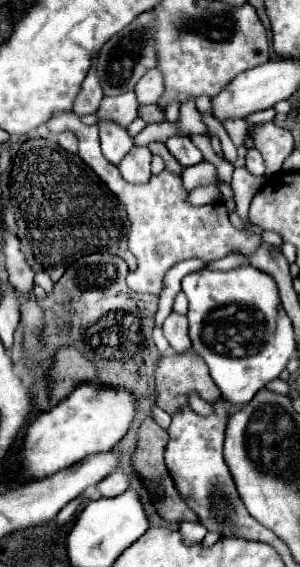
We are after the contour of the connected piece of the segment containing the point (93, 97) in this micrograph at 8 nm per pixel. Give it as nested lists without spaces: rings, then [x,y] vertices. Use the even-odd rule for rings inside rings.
[[[94,57],[92,69],[84,79],[84,85],[82,85],[82,91],[78,93],[78,99],[74,101],[74,113],[78,113],[80,117],[88,115],[88,113],[96,113],[100,101],[104,99],[102,87],[98,81],[98,73],[96,73],[96,63],[98,63],[98,57]]]

